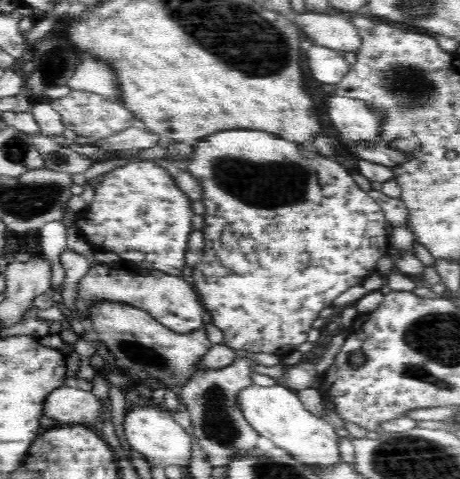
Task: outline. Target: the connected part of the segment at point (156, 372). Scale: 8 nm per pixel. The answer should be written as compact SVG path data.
M97 301L88 308L88 316L100 340L105 343L108 352L122 370L145 372L173 388L177 388L175 384L181 384L181 380L187 380L195 374L195 364L211 348L212 342L203 327L187 333L173 332L147 311L127 303Z

